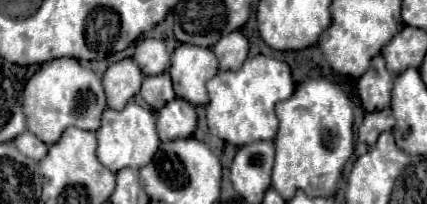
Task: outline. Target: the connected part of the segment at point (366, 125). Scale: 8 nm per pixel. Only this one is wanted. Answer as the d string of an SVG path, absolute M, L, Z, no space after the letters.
M384 108L384 110L378 110L378 112L370 112L364 116L364 122L362 126L358 128L358 140L360 142L366 142L368 146L376 144L378 136L386 130L392 130L396 124L394 116L392 116L392 110L390 108Z

